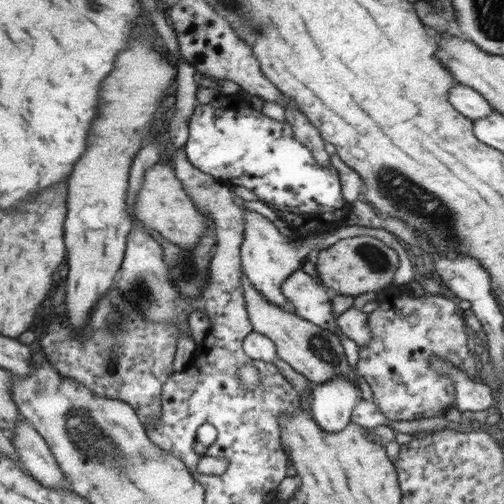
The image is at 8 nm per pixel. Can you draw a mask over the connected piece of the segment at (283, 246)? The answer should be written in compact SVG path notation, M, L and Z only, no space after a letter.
M237 195L233 197L233 201L237 203L238 206L242 206L245 210L245 232L244 242L240 246L240 259L242 259L242 269L243 274L248 277L251 285L262 294L263 298L270 302L270 304L278 305L286 310L291 310L289 306L290 303L286 301L286 297L282 295L281 286L284 284L285 280L296 270L300 270L303 267L303 260L306 256L311 255L312 252L320 252L327 247L334 245L342 239L355 238L360 236L370 236L379 239L384 242L388 248L392 248L397 253L400 266L408 266L410 268L410 259L407 254L402 254L402 250L396 250L396 246L401 246L397 241L397 238L386 230L388 228L368 228L364 226L356 226L353 223L346 224L340 228L332 229L328 233L323 233L322 235L307 240L296 240L292 237L284 237L278 228L274 226L272 221L269 221L266 217L260 213L244 207L244 199L238 197Z

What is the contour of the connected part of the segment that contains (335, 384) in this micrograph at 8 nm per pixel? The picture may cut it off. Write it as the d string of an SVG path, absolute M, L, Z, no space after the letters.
M340 375L314 384L309 415L323 431L340 432L352 418L352 410L361 400L361 390L352 379Z

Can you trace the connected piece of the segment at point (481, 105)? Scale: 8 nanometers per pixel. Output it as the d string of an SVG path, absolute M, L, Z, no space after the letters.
M456 83L449 90L450 104L470 120L484 118L494 111L491 104L473 88Z

